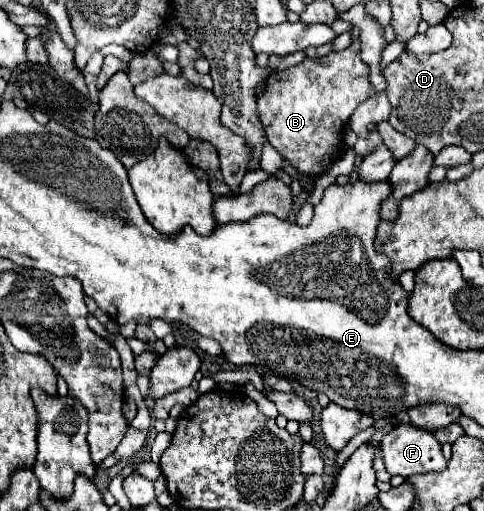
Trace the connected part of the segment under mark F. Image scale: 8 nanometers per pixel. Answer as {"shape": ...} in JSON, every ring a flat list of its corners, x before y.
{"shape":[[398,424,388,432,380,444,382,458,390,476,414,476,426,472,440,472,446,468,442,446,432,432,412,428,412,424]]}

